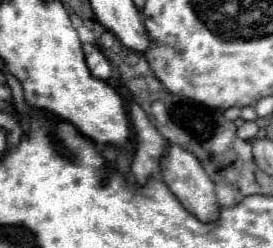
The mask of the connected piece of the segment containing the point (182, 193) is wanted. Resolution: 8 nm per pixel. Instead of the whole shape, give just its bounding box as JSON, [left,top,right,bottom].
[162,146,222,222]

